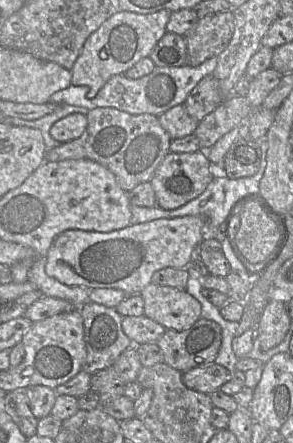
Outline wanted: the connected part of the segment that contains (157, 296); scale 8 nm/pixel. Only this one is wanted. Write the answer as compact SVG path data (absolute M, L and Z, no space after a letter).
M149 283L140 295L144 302L144 315L161 324L166 329L183 331L201 318L201 304L185 289Z

